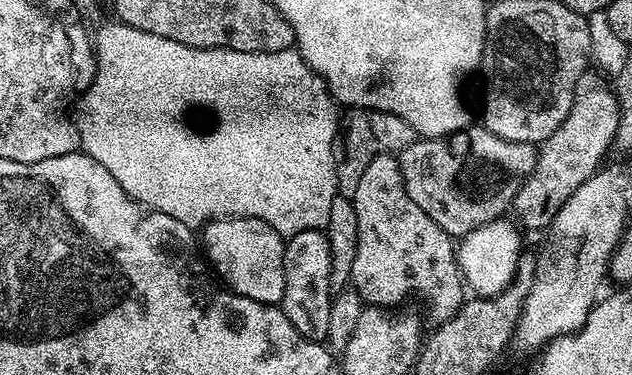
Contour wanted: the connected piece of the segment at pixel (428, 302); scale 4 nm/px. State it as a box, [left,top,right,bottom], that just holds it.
[350,154,464,324]

